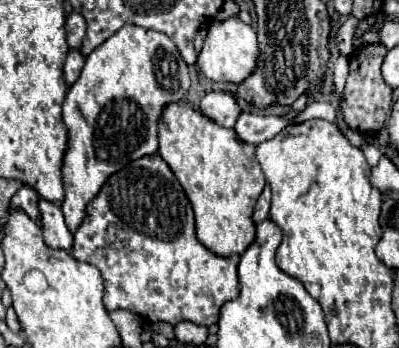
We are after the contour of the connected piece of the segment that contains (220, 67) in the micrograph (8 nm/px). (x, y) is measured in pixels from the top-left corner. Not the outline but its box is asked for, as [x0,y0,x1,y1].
[198,16,258,84]

